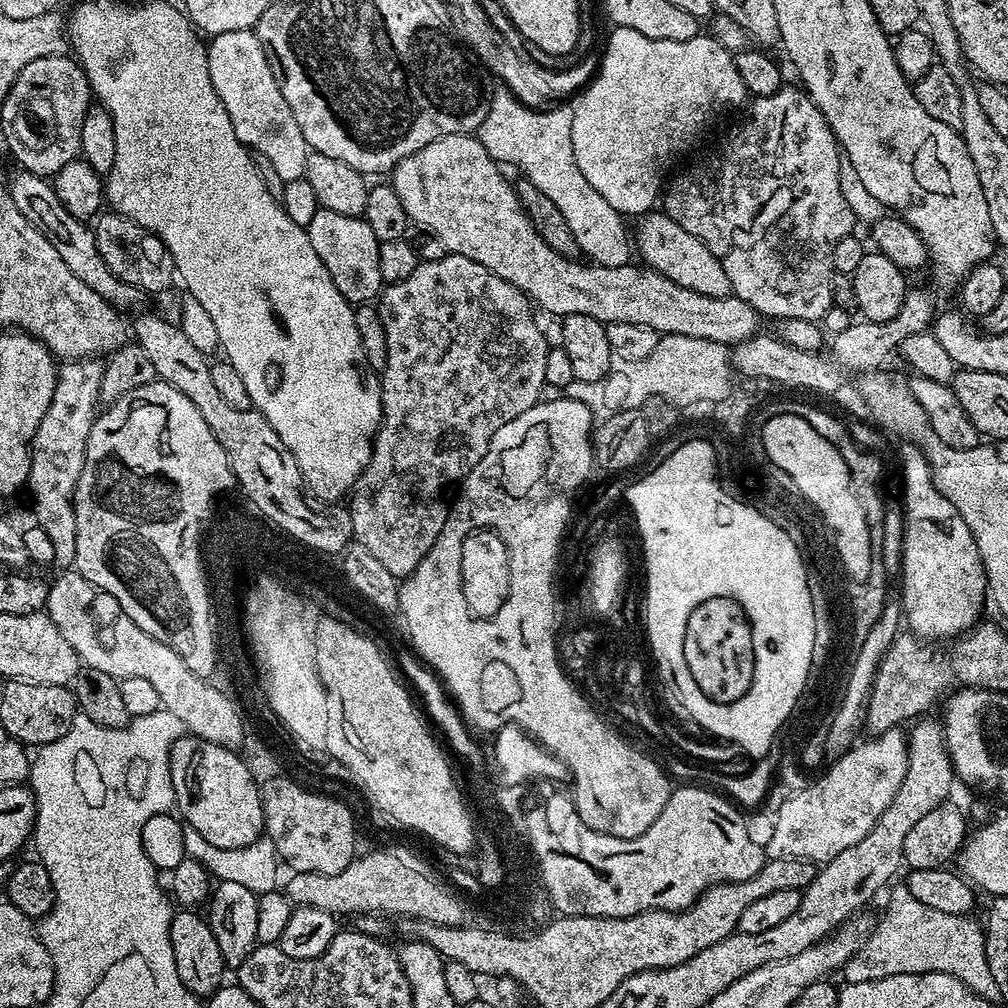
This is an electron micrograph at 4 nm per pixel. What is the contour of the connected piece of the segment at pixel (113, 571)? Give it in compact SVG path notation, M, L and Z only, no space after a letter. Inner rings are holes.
M157 378L151 384L138 386L122 394L122 398L107 405L97 415L90 430L90 438L86 442L86 458L83 464L79 465L79 470L80 477L76 479L76 496L72 499L78 534L74 561L75 571L85 576L99 591L110 594L110 598L118 602L118 606L128 615L130 622L134 622L134 626L142 626L142 630L146 630L150 638L170 646L170 650L174 650L174 654L178 654L178 658L186 662L191 672L205 678L211 677L211 672L216 666L218 667L218 647L214 639L214 619L212 603L208 595L207 578L204 576L203 562L200 559L200 541L205 533L206 521L209 519L208 511L211 510L216 495L226 491L230 486L233 487L234 481L226 458L226 450L222 450L210 426L206 426L206 418L198 414L198 406L194 406L194 402L186 398L186 394L182 394L174 386Z

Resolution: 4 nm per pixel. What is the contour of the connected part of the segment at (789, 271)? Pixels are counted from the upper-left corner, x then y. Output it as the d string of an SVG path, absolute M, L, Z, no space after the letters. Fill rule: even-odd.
M782 86L774 94L755 97L747 105L747 108L749 107L748 117L745 118L744 125L725 142L724 149L721 152L714 153L709 160L694 165L689 172L674 177L672 185L669 188L667 185L663 189L662 211L671 220L678 222L678 226L682 226L682 230L686 230L686 234L694 234L694 238L698 238L704 243L706 250L710 250L710 254L714 254L714 258L718 258L722 270L726 270L731 295L738 297L742 302L746 302L756 312L759 312L761 317L773 316L777 322L786 320L820 322L823 321L826 310L834 307L832 302L832 273L836 271L832 261L834 246L838 246L838 242L842 242L842 238L853 235L852 224L857 223L857 218L850 210L850 206L842 194L842 186L840 185L842 152L836 143L836 135L828 128L826 118L818 110L816 103L811 100L806 92L799 87L796 88Z

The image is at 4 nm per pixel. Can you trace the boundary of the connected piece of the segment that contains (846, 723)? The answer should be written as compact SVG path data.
M894 588L887 591L887 599L877 618L874 626L868 632L864 640L863 648L854 664L853 671L849 678L841 706L832 720L832 726L828 730L826 739L825 756L827 761L834 761L849 751L853 744L859 739L858 734L865 729L865 716L868 713L869 694L872 692L872 680L876 676L876 668L879 659L887 650L894 638L899 635L902 626L903 605L901 604L902 594L899 589Z

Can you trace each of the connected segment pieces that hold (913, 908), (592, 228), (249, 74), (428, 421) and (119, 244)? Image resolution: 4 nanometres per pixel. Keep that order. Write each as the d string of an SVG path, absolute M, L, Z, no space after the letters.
M900 886L900 888L893 887L892 901L888 904L888 913L881 918L876 924L876 929L867 933L866 939L860 945L860 949L856 951L851 958L843 966L842 975L847 983L854 982L870 982L871 980L881 980L882 978L890 978L894 974L914 974L915 972L941 972L942 974L954 974L954 978L958 978L967 986L971 992L978 994L982 998L991 1000L993 1002L999 1001L1000 991L998 990L998 982L994 982L994 974L990 974L990 962L986 962L986 946L984 945L984 928L981 925L975 924L975 919L966 916L955 916L954 914L942 914L942 910L934 910L931 906L922 906L922 902L918 902L911 894L909 894L907 887Z
M497 89L488 100L488 113L478 130L482 146L497 162L512 160L513 166L522 170L521 175L554 202L585 257L604 268L629 263L632 246L623 216L586 181L574 159L573 107L562 104L543 110L528 108L509 89Z
M247 28L213 36L206 47L210 82L214 82L214 90L218 98L222 98L222 106L226 106L226 114L230 114L234 134L238 134L245 148L265 157L284 181L301 179L310 149L306 138L302 138L302 126L298 126L294 110L290 110L282 94L273 61L264 43L256 37L253 29Z
M451 254L437 260L420 260L416 265L414 274L397 284L389 284L381 291L378 297L378 311L382 318L382 330L386 330L386 366L378 380L380 389L380 428L376 431L376 439L372 441L372 453L368 464L362 470L362 474L354 482L350 495L346 500L346 507L352 523L352 535L355 543L361 544L382 565L390 570L390 574L397 578L403 578L412 573L430 554L430 546L438 538L442 526L446 526L450 511L449 497L444 497L448 487L459 485L464 477L482 462L494 434L506 422L518 418L518 414L526 414L535 404L541 403L546 392L546 354L550 347L550 341L544 337L540 324L536 321L537 313L530 305L530 301L510 282L498 278L486 266L474 262L465 256L453 256Z
M108 210L95 217L94 231L102 262L106 262L110 274L114 274L122 282L139 288L144 294L164 292L172 283L177 283L176 263L170 250L166 250L164 243L138 222Z

